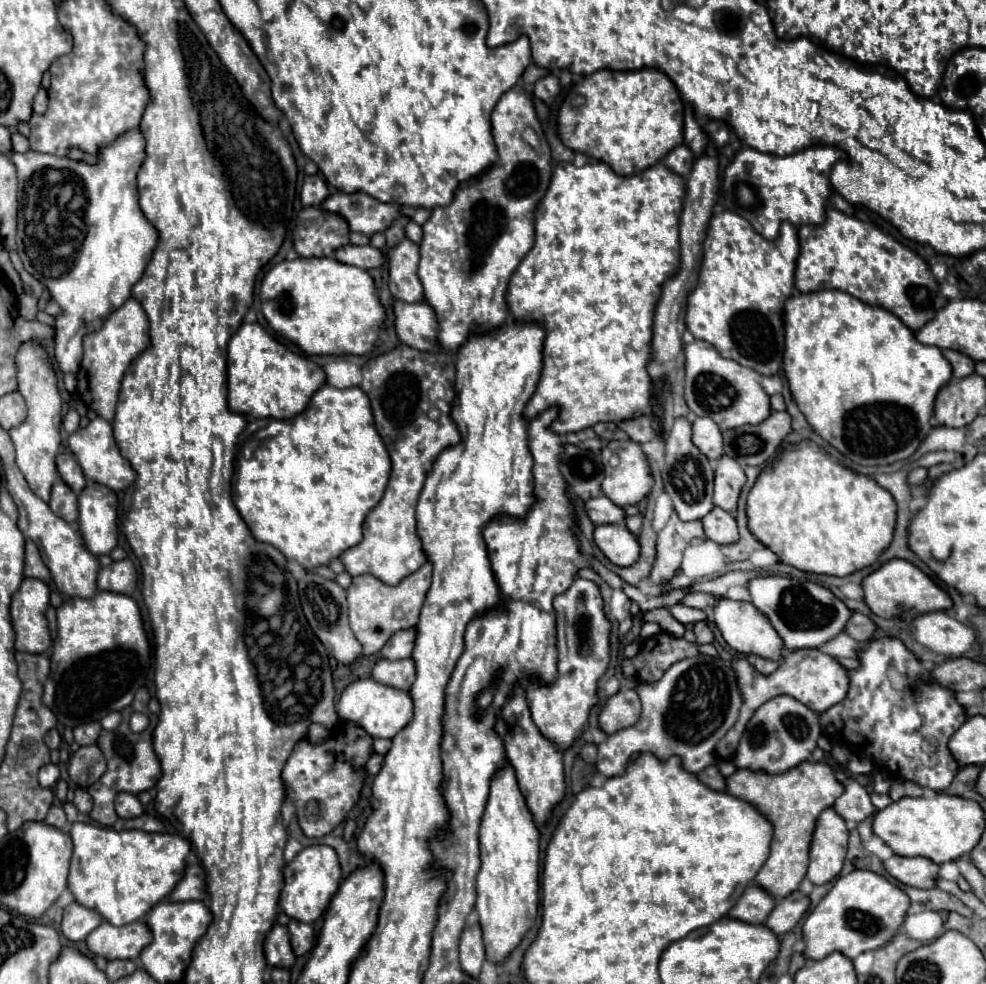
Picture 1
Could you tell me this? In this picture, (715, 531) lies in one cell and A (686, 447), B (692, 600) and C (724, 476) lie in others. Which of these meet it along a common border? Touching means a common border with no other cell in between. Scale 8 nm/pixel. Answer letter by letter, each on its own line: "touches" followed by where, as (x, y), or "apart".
A: touches (706, 513)
B: apart
C: touches (725, 509)

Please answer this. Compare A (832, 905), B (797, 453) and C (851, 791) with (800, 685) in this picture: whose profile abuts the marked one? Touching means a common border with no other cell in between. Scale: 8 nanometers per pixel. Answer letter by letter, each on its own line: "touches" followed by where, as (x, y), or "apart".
A: apart
B: apart
C: apart

